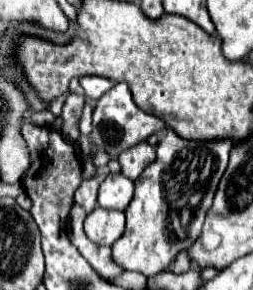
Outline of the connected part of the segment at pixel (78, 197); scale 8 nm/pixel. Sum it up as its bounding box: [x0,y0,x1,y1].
[75,169,109,213]

